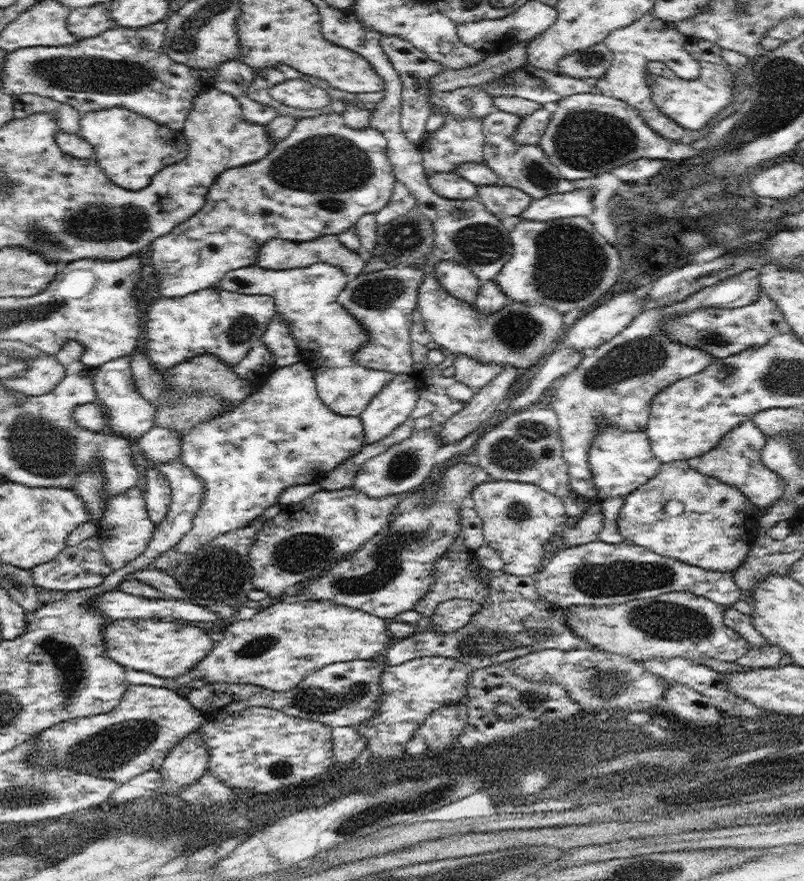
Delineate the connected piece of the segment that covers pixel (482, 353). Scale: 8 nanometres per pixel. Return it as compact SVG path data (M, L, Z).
M429 272L425 273L419 288L417 309L432 339L454 356L464 355L482 363L509 365L521 371L548 356L558 346L566 329L563 314L540 303L512 301L500 310L483 316L475 305L452 296Z

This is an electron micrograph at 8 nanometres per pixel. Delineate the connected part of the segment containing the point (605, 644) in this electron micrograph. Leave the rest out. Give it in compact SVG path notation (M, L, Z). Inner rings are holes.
M670 591L654 598L633 598L622 604L571 605L567 607L565 621L590 646L634 660L682 657L700 664L706 658L736 662L746 654L748 642L724 624L726 607L705 596Z

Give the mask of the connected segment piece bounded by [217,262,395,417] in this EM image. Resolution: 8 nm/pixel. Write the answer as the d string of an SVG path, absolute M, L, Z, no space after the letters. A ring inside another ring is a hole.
M316 262L304 268L288 270L270 270L258 265L245 266L227 272L217 284L218 288L239 292L240 294L268 294L275 298L277 314L284 320L290 320L292 337L302 355L302 362L312 368L318 398L336 414L356 417L364 412L368 404L394 378L393 372L382 372L368 369L356 363L356 352L364 346L370 335L342 304L337 301L338 295L349 281L348 275L341 269L328 263Z

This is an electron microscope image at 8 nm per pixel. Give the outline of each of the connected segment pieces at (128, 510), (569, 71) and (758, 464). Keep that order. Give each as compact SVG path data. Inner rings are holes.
M142 484L107 498L104 516L98 522L96 536L105 561L113 570L124 568L132 560L136 560L149 545L156 525L149 520L145 505Z
M605 42L589 46L584 50L575 50L558 61L558 71L572 78L597 78L611 66L613 52Z
M748 419L727 432L716 447L687 461L694 470L701 472L700 474L740 490L744 496L749 498L750 502L760 509L762 514L762 508L774 505L781 498L785 486L784 480L762 462L761 452L766 441L767 436L754 424L753 419Z

